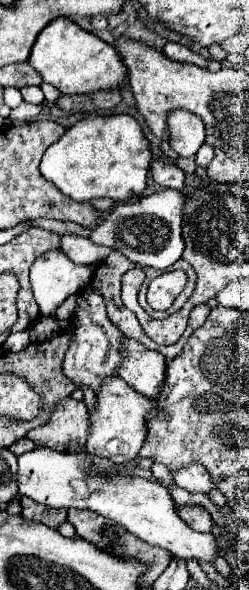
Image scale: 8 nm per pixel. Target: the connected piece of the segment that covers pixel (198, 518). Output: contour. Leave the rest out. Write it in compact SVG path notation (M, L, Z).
M178 506L178 516L196 532L210 532L214 522L204 506Z

